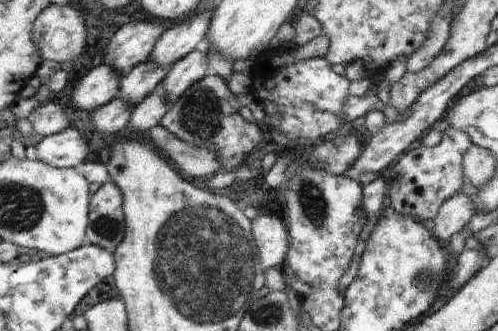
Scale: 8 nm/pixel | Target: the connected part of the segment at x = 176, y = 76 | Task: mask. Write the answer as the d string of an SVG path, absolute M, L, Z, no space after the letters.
M193 50L183 59L176 61L169 67L166 78L161 83L170 107L188 87L191 87L191 84L203 79L211 72L206 52Z

